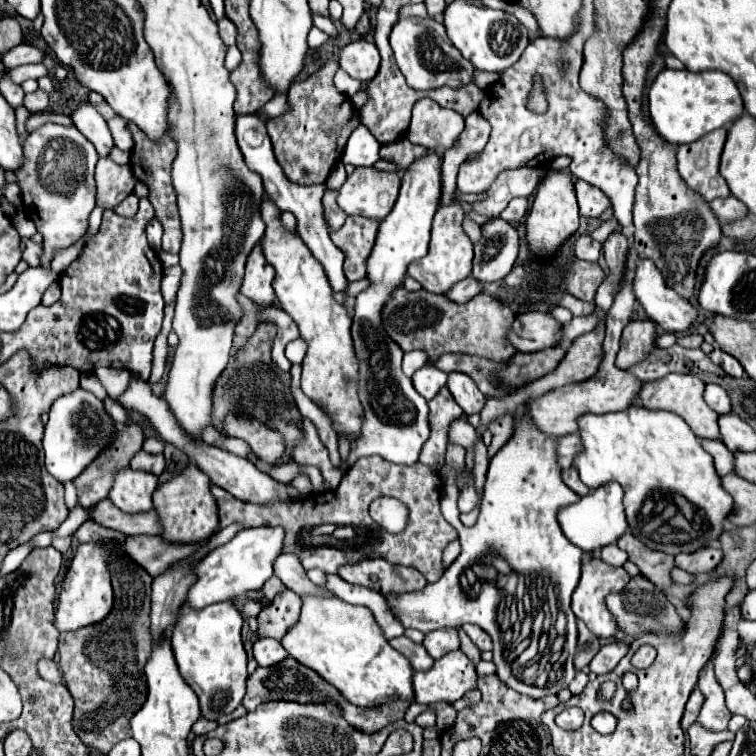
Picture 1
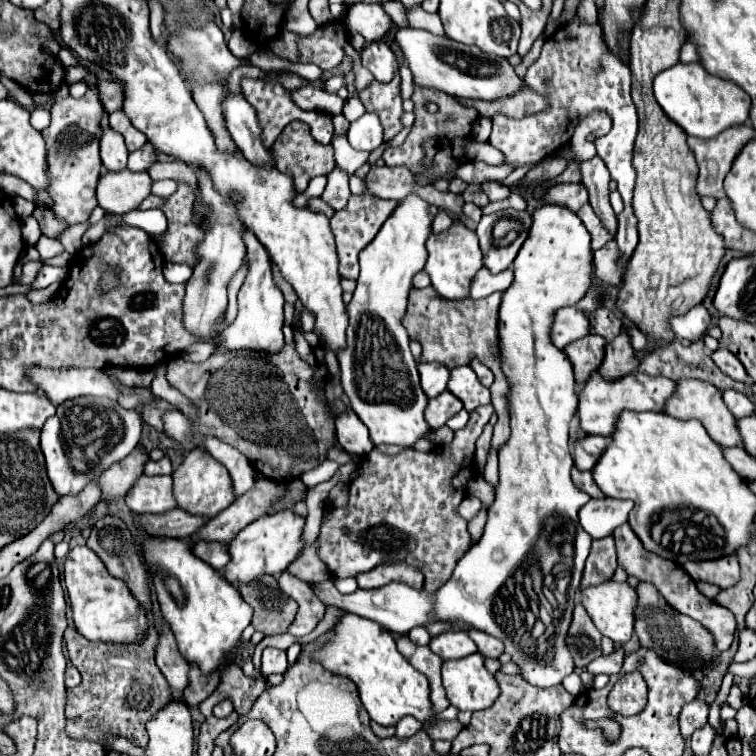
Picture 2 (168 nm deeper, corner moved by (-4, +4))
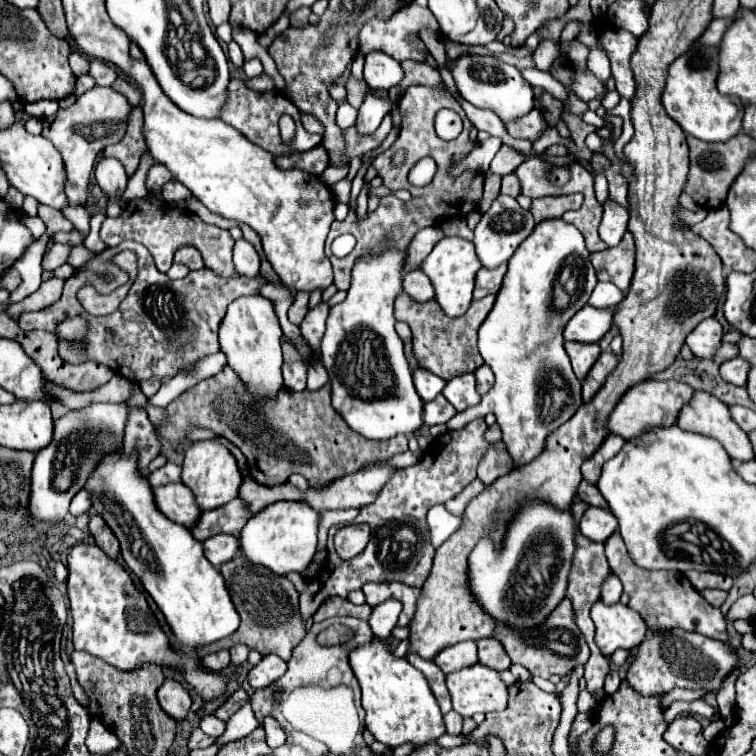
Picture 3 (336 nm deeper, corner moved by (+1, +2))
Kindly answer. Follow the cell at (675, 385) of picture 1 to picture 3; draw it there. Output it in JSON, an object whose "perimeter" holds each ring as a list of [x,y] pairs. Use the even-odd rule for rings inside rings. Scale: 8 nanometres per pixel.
{"perimeter":[[[695,392],[693,396],[693,402],[689,402],[687,406],[683,406],[681,410],[681,416],[677,420],[677,426],[687,430],[687,432],[697,432],[697,434],[703,434],[703,436],[709,436],[709,438],[715,438],[723,444],[723,448],[727,450],[727,454],[737,460],[737,462],[749,462],[749,460],[755,460],[755,454],[753,454],[753,446],[749,442],[749,436],[737,426],[737,422],[733,422],[731,414],[729,414],[729,406],[725,406],[719,398],[715,398],[713,394],[707,394],[707,392]]]}

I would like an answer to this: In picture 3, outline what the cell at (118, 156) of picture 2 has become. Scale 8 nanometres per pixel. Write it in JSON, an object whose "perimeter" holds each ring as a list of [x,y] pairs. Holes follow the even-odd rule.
{"perimeter":[[[103,158],[97,166],[95,166],[95,178],[99,188],[107,194],[107,196],[121,196],[125,192],[127,186],[127,174],[125,168],[119,160],[115,158]]]}

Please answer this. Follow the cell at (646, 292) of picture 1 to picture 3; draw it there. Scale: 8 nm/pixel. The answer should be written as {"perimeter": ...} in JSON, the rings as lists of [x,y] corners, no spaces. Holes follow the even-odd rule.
{"perimeter":[[[707,318],[705,322],[701,322],[689,336],[687,336],[687,346],[691,348],[691,352],[697,358],[715,358],[717,348],[721,346],[723,340],[723,326],[715,320],[715,318]]]}

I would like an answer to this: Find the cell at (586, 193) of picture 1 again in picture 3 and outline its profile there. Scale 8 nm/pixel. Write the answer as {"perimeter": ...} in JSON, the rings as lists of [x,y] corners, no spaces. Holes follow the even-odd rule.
{"perimeter":[[[569,194],[559,198],[537,198],[533,200],[533,216],[535,222],[547,220],[547,218],[561,218],[567,210],[577,210],[583,204],[581,194]]]}

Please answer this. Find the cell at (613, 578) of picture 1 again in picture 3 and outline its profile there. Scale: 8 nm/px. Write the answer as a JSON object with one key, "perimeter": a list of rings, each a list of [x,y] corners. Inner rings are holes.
{"perimeter":[[[599,600],[591,608],[591,618],[595,622],[595,644],[605,658],[609,658],[617,648],[631,650],[645,640],[647,626],[629,606],[605,606]]]}

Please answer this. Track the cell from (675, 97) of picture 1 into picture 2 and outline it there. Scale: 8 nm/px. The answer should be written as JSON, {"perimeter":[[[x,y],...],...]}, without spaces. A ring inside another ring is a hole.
{"perimeter":[[[676,64],[664,70],[654,80],[654,96],[664,114],[676,122],[688,136],[714,138],[724,128],[744,124],[750,112],[750,96],[738,84],[708,74],[702,64]]]}

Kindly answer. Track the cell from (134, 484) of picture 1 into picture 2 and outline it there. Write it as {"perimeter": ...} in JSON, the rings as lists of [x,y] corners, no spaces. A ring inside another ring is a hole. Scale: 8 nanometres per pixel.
{"perimeter":[[[142,474],[134,488],[126,494],[126,506],[138,514],[160,514],[176,508],[172,496],[172,478],[170,476],[146,476]]]}

